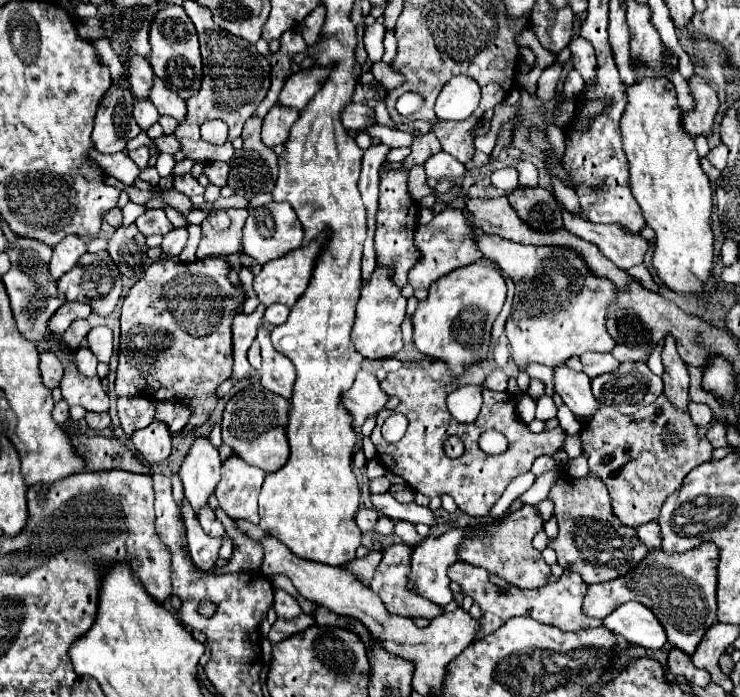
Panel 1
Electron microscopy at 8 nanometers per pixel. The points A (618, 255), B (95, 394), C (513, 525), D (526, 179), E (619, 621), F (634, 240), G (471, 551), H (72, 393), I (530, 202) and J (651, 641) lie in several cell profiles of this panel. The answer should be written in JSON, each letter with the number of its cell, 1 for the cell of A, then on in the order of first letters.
{"A":1,"B":2,"C":3,"D":4,"E":5,"F":1,"G":3,"H":2,"I":6,"J":5}

